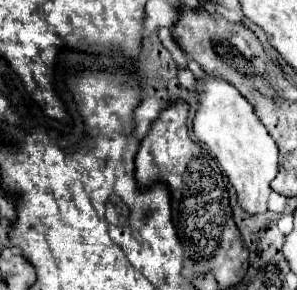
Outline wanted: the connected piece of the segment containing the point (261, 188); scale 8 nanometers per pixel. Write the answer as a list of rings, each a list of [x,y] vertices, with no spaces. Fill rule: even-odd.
[[[207,76],[199,82],[199,108],[193,120],[193,132],[207,146],[207,150],[219,160],[229,182],[237,192],[241,210],[249,216],[267,210],[267,198],[271,194],[271,180],[277,174],[277,144],[255,116],[251,104],[239,94],[237,88],[225,80]]]

